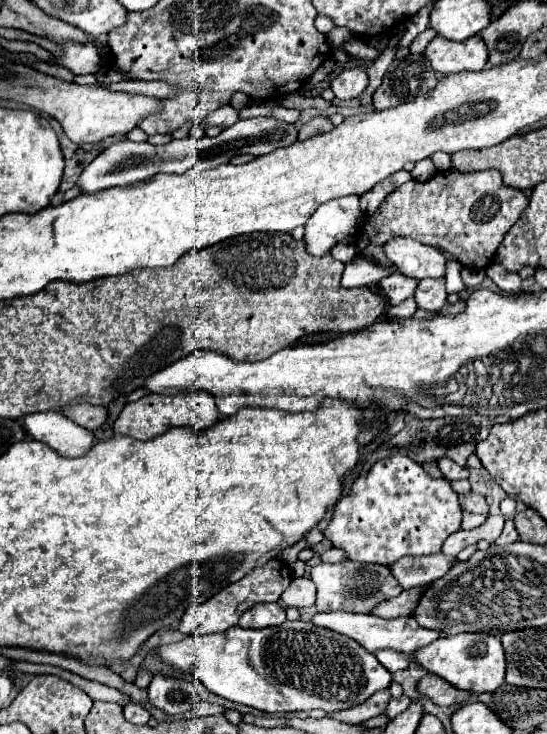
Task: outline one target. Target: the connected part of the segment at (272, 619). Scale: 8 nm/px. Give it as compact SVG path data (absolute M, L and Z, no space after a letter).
M280 603L254 605L240 617L240 627L244 629L264 629L272 625L280 625L286 621L286 609Z

